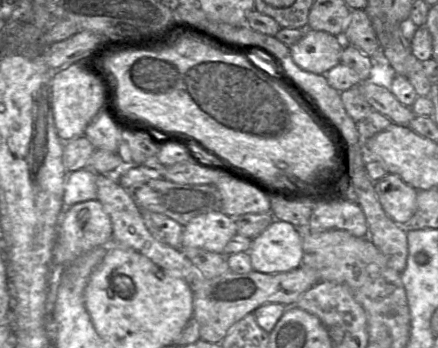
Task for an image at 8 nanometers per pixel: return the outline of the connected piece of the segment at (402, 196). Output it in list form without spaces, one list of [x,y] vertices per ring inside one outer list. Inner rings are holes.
[[[392,173],[375,182],[375,191],[385,213],[405,227],[416,210],[418,191]]]

